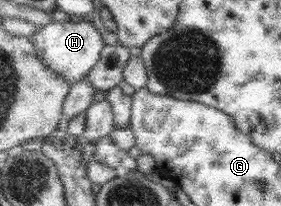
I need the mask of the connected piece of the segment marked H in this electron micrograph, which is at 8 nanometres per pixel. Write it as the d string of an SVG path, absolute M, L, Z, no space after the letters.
M80 19L50 22L36 30L31 38L36 43L40 55L44 57L44 63L48 63L54 71L58 71L72 84L84 79L98 64L102 51L107 45L102 32L92 24L92 21L85 22Z

